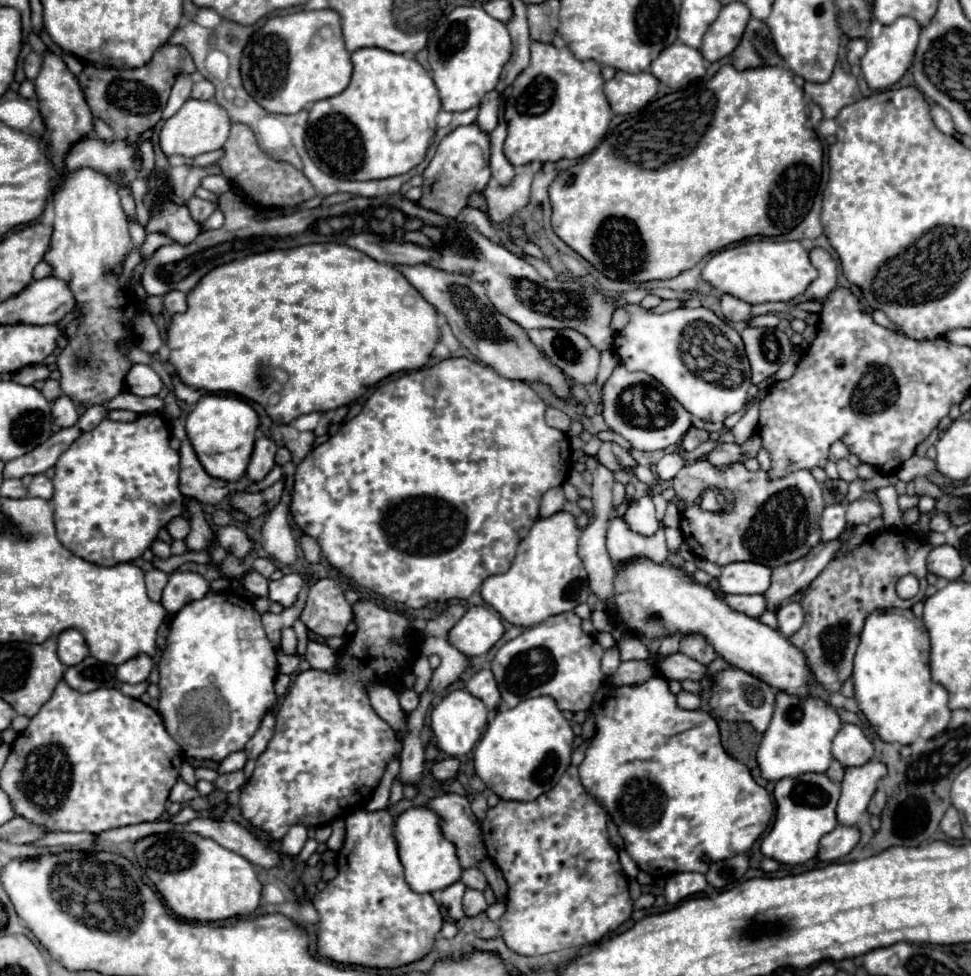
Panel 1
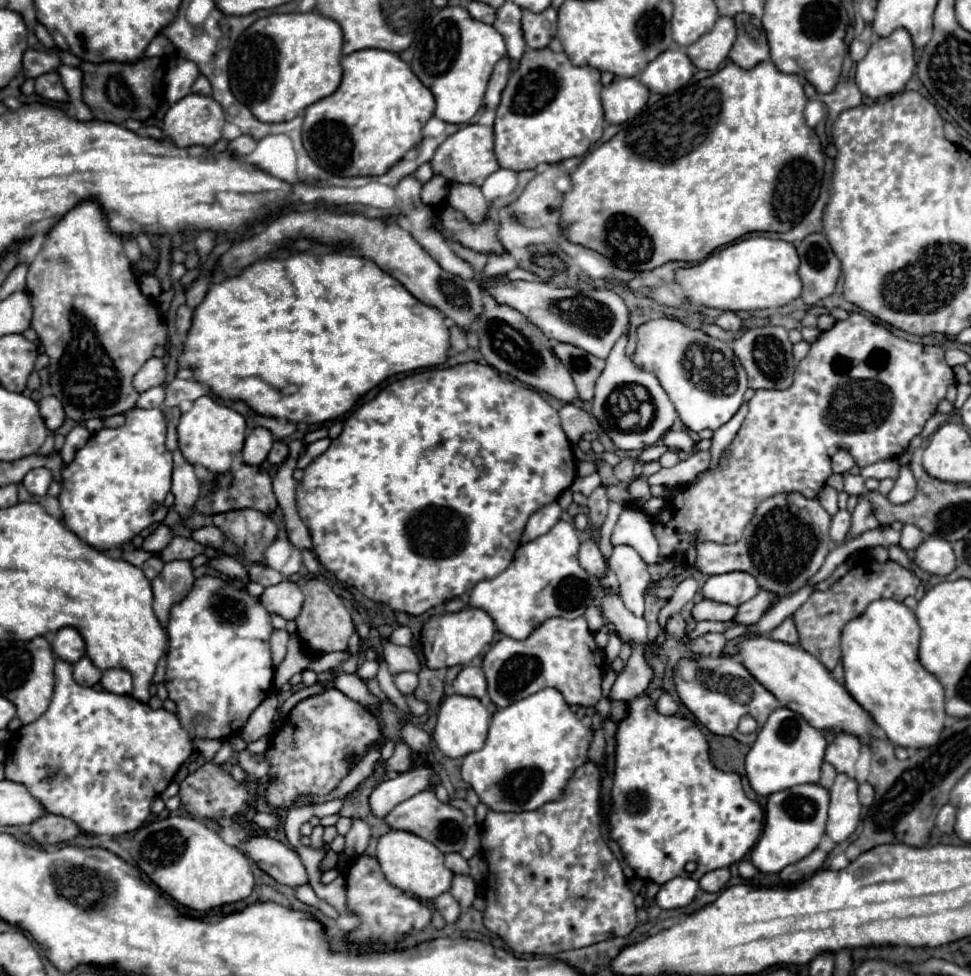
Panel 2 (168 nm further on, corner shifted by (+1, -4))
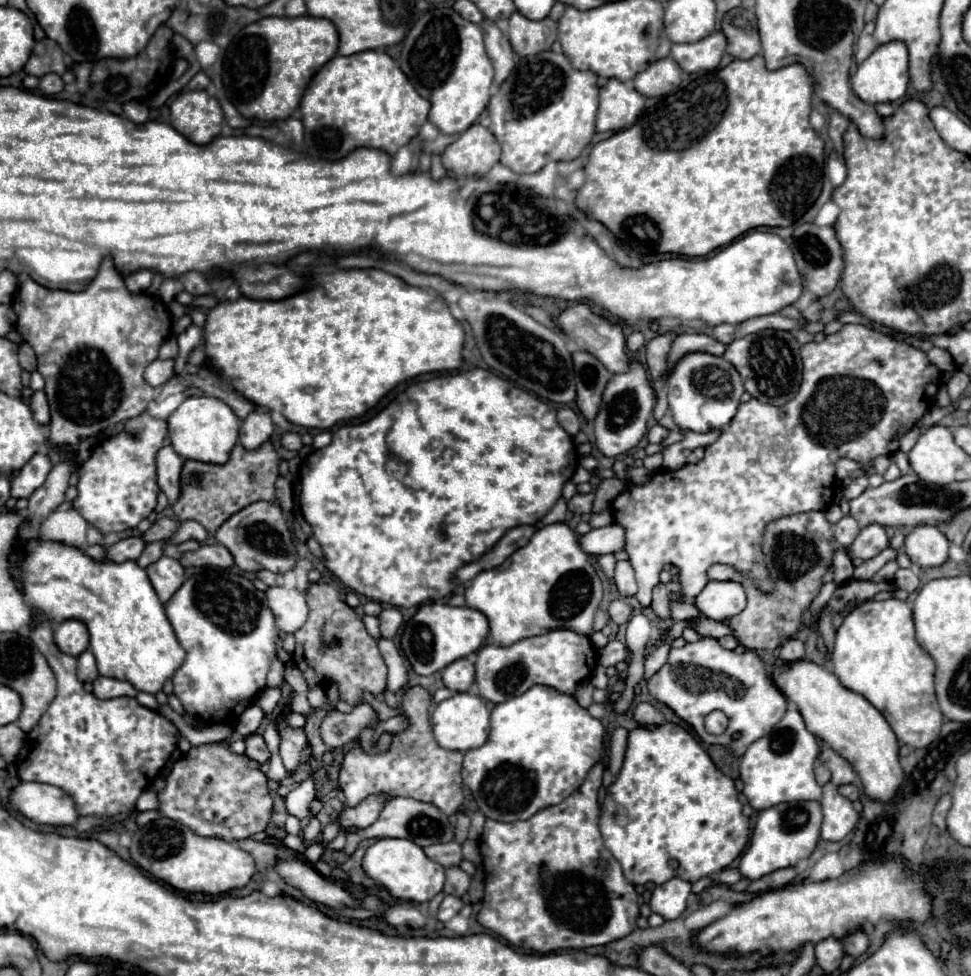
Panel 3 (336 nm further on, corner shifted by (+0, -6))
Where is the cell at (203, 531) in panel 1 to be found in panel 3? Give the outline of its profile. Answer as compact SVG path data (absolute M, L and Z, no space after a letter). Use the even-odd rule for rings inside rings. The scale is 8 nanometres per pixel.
M172 446L162 448L162 450L158 452L158 456L156 456L156 468L158 468L160 490L168 496L170 504L178 502L178 498L180 498L180 494L182 494L182 486L180 486L182 466L184 466L184 460L174 452Z

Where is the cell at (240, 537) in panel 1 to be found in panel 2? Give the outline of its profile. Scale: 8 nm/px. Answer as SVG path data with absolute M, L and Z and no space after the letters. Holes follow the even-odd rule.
M203 526L203 528L199 528L199 530L193 530L193 532L191 532L191 538L193 538L195 542L207 546L207 548L219 548L219 546L225 542L223 532L221 532L219 528L215 528L215 526Z

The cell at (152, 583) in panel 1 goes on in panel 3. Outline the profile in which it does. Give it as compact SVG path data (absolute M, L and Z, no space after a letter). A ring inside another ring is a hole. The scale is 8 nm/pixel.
M152 542L152 544L146 544L142 556L136 560L142 568L148 568L150 564L154 564L156 560L162 558L162 544L164 542Z

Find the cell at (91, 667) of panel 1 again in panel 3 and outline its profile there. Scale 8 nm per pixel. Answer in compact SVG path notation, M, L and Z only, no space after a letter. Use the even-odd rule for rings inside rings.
M86 650L84 654L78 656L78 678L82 682L94 682L98 678L96 660L94 660L94 654L90 650Z

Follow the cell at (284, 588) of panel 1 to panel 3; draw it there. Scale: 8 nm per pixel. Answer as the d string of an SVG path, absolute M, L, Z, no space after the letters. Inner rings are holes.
M268 588L266 590L268 606L276 618L276 626L286 632L294 634L308 618L308 604L304 598L304 592L298 592L296 588Z

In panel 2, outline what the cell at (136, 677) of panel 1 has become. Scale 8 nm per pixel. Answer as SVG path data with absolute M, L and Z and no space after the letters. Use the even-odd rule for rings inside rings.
M121 668L105 670L103 678L101 678L101 686L103 686L103 690L107 690L111 694L131 694L133 692L131 674Z

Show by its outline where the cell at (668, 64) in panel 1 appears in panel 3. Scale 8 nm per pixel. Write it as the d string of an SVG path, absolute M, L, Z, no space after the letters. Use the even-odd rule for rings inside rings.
M662 58L634 78L634 88L644 96L664 96L668 88L678 88L680 82L682 68L672 58Z

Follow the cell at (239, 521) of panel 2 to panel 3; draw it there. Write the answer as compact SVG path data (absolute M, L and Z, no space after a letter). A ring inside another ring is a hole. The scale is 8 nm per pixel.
M254 502L252 506L246 506L244 510L236 512L232 518L228 518L214 534L214 538L230 550L234 556L234 562L244 572L258 572L258 570L270 570L276 574L288 572L298 556L296 548L288 530L288 524L282 516L282 510L278 504L270 502Z

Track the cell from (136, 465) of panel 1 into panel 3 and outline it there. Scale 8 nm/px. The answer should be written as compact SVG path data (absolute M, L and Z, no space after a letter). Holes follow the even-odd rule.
M142 412L140 416L134 416L126 420L124 430L116 436L110 436L102 444L98 444L90 458L80 464L78 468L78 496L72 502L72 508L82 514L82 518L92 524L96 530L100 530L104 536L112 532L124 532L130 528L136 528L146 516L150 516L158 504L160 486L156 480L156 454L162 448L162 440L168 434L168 424L164 420L158 420L150 416L148 412Z

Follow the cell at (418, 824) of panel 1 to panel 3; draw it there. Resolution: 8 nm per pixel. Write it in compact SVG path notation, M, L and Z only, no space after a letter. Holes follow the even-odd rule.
M382 838L382 840L376 840L366 850L362 868L366 870L366 874L370 878L374 878L382 886L386 886L388 892L394 898L406 900L406 902L414 902L414 904L430 902L438 892L442 892L444 878L446 878L444 876L444 866L440 866L434 860L430 860L426 856L424 848L420 848L412 840L404 840L404 838Z

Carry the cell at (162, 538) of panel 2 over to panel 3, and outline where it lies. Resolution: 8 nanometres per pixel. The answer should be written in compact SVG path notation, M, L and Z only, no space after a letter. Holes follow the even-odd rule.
M132 536L132 538L124 538L120 542L116 542L114 546L108 548L106 552L106 560L112 562L126 562L126 560L138 560L138 556L142 554L146 546L146 540L140 536Z

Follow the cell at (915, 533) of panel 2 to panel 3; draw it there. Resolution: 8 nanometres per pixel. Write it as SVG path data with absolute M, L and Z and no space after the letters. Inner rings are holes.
M886 548L878 556L874 556L874 558L866 560L866 562L862 562L860 566L856 566L854 568L854 578L856 580L868 580L868 578L872 578L886 562L896 560L896 556L898 556L898 550L896 548Z

